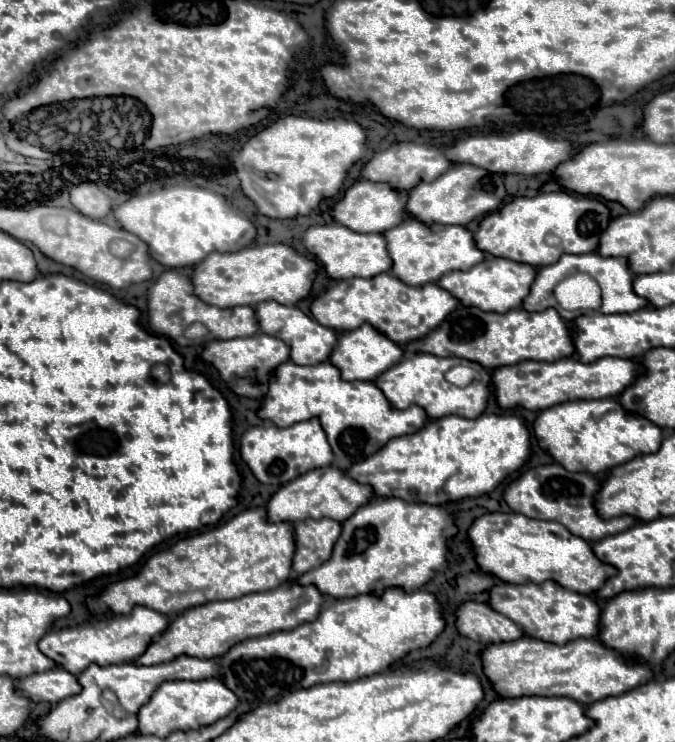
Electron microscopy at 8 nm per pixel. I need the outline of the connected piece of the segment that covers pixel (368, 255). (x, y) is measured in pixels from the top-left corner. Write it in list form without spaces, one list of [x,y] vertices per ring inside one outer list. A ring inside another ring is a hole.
[[[326,224],[326,226],[310,226],[304,234],[304,246],[308,254],[312,254],[324,266],[326,274],[334,280],[340,278],[374,278],[392,268],[392,260],[386,250],[386,238],[382,234],[362,234],[354,232],[342,224]]]

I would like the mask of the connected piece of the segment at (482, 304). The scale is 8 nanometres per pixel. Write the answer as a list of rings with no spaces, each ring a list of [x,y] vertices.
[[[486,254],[486,258],[480,264],[476,264],[474,268],[470,268],[466,272],[460,272],[460,270],[450,272],[438,284],[444,290],[448,290],[452,296],[456,296],[464,306],[476,304],[476,308],[484,308],[486,312],[508,312],[512,308],[522,306],[522,300],[528,296],[536,274],[538,274],[538,270],[530,264]]]

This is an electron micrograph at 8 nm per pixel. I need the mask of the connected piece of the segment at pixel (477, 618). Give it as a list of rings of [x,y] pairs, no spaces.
[[[466,602],[460,606],[456,626],[462,636],[482,644],[514,642],[524,636],[524,630],[518,628],[510,618],[492,610],[488,604],[478,602]]]

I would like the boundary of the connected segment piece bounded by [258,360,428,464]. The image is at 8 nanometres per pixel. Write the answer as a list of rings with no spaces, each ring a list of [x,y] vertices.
[[[292,360],[278,368],[278,376],[272,380],[258,416],[272,420],[276,426],[292,426],[300,420],[320,418],[332,452],[336,458],[342,458],[342,464],[362,462],[376,454],[388,440],[414,434],[428,422],[428,414],[416,404],[406,410],[392,408],[384,392],[374,382],[342,380],[340,370],[332,362],[298,366]]]

